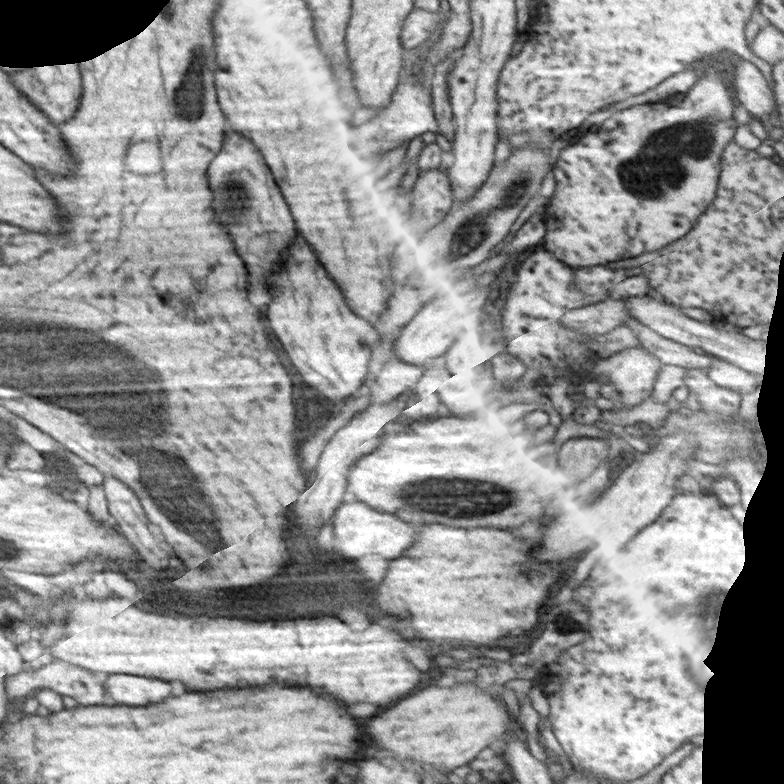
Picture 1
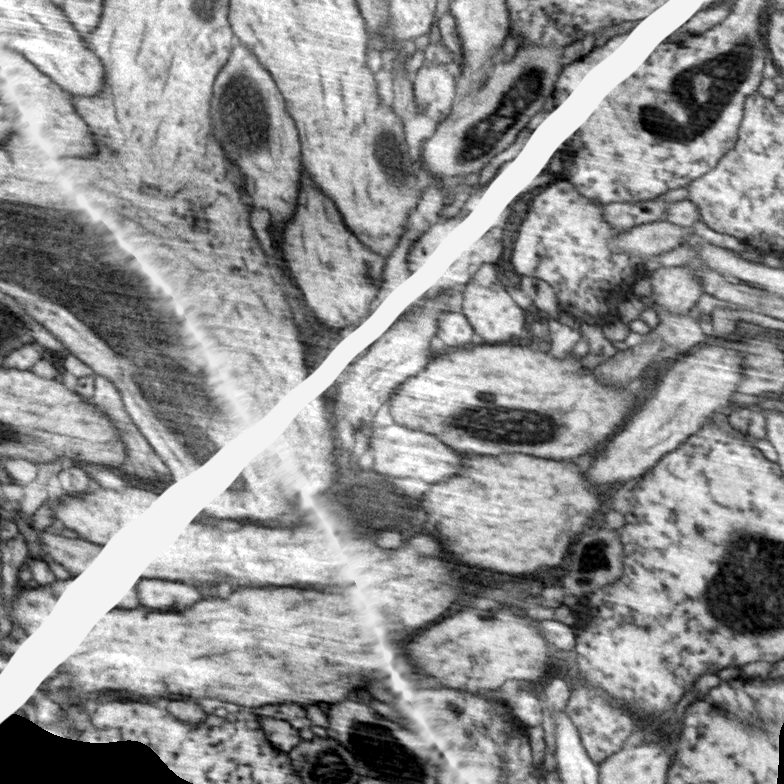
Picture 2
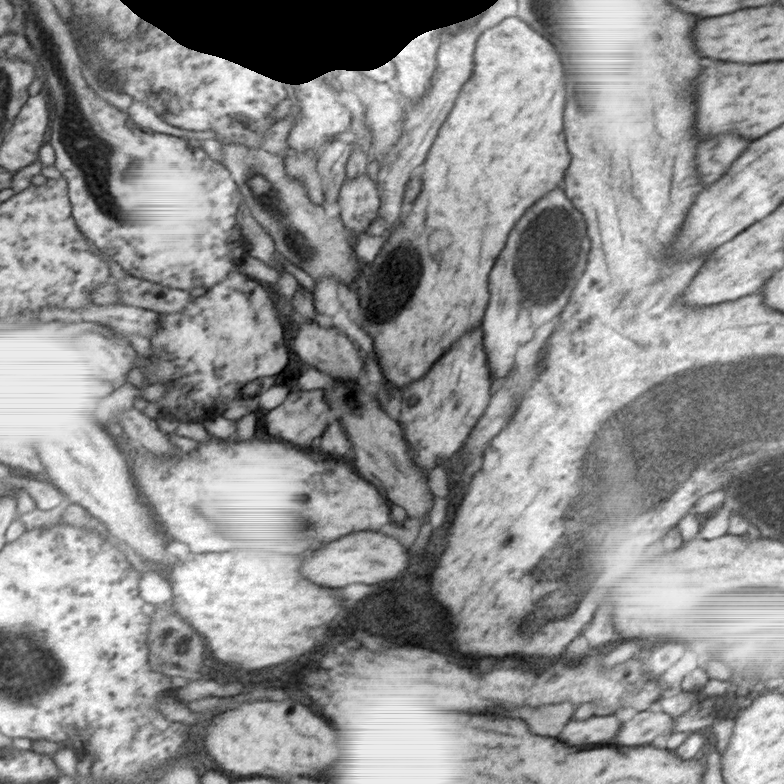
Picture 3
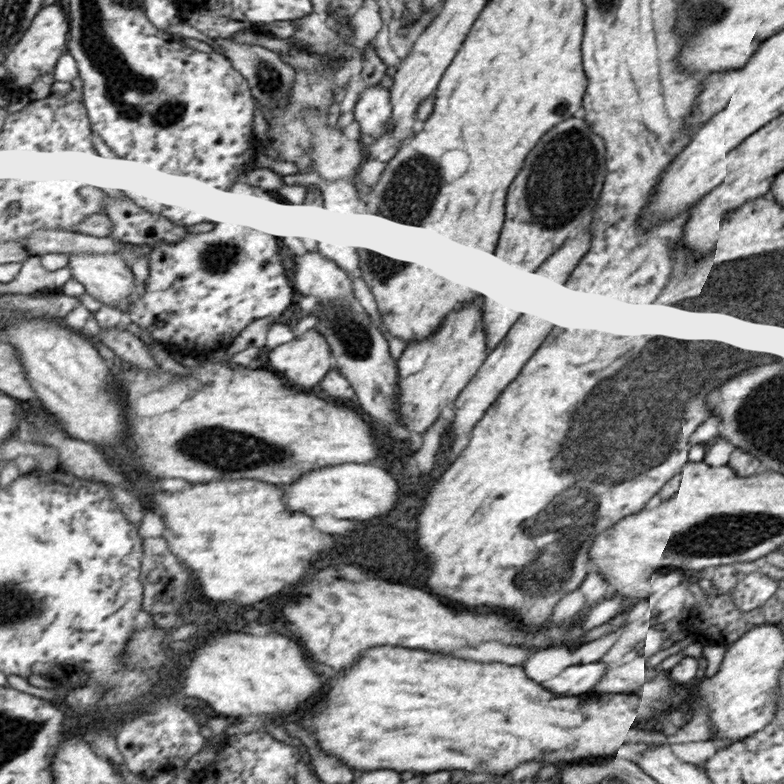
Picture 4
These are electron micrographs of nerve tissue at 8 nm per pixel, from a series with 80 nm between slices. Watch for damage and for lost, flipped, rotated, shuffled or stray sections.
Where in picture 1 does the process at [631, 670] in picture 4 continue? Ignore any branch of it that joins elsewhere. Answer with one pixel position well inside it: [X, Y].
[63, 678]

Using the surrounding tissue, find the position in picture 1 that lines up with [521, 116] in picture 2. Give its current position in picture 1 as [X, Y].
[519, 200]

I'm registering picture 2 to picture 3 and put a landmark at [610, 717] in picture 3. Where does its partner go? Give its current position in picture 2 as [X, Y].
[157, 582]

